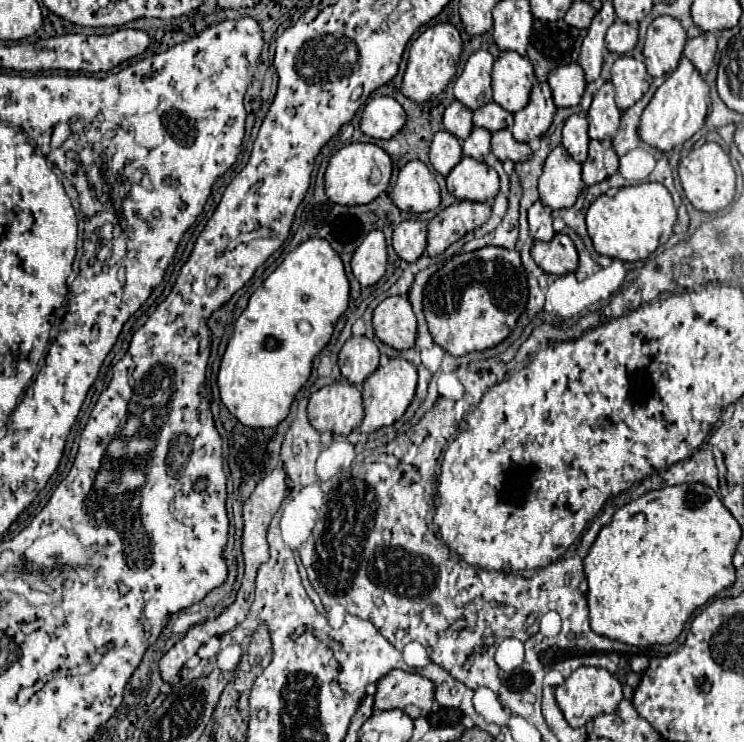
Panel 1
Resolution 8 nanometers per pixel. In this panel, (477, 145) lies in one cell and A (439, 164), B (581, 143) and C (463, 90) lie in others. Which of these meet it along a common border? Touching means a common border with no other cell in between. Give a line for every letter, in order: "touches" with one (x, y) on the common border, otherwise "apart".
A: touches (461, 148)
B: apart
C: apart

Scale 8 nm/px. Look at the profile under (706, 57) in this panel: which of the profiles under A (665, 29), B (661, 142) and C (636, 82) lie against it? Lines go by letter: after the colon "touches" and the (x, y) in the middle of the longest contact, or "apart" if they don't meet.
A: touches (684, 46)
B: touches (694, 65)
C: apart

